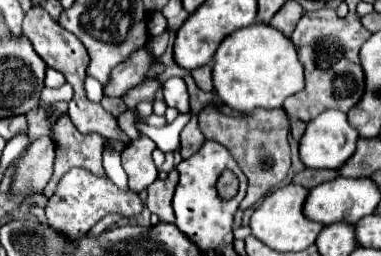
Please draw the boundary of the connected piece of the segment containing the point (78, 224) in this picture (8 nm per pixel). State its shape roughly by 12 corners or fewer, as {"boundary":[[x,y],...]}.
{"boundary":[[69,169],[47,199],[47,223],[83,237],[109,213],[143,201],[107,175]]}

